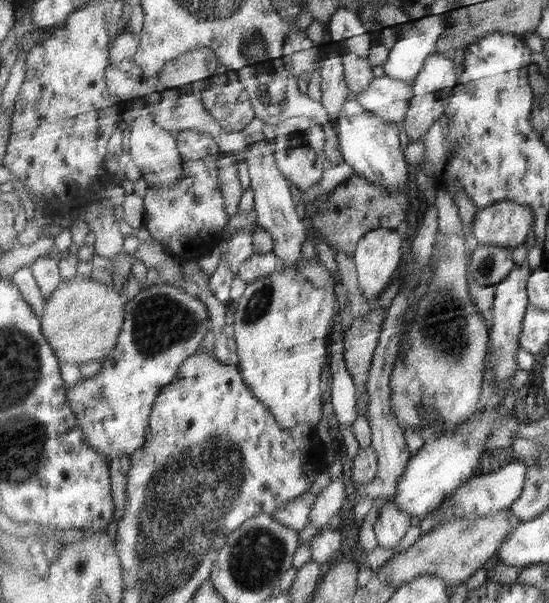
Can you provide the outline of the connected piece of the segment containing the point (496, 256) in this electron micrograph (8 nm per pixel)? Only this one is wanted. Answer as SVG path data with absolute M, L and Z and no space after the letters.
M478 244L471 254L471 270L478 284L496 286L517 268L512 249L496 244Z

